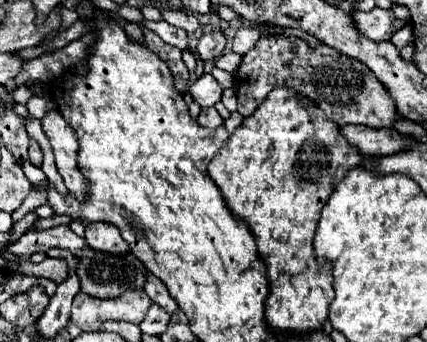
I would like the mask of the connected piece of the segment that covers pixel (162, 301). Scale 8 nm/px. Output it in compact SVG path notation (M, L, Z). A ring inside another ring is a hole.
M149 273L149 279L147 279L147 287L145 287L145 293L153 299L153 303L161 305L167 313L175 313L177 309L177 303L171 299L167 287L163 287L163 281L155 279L155 275Z

